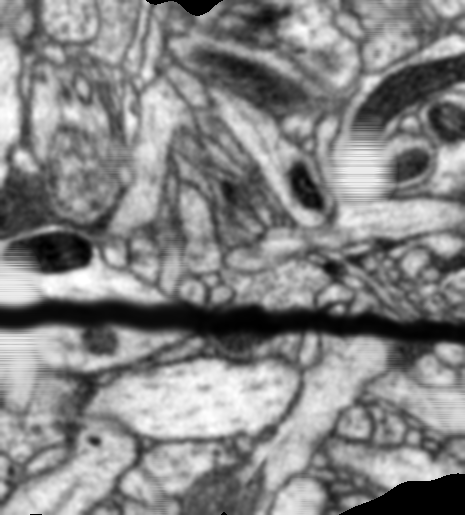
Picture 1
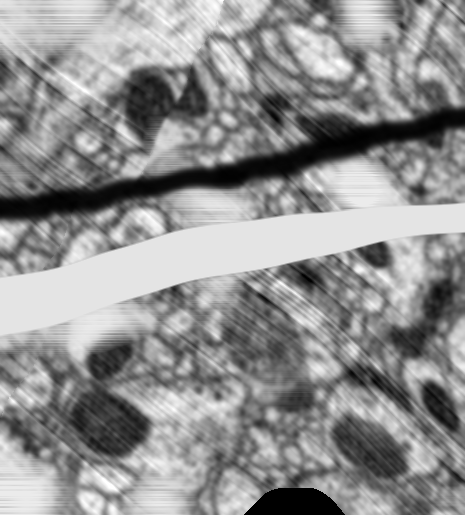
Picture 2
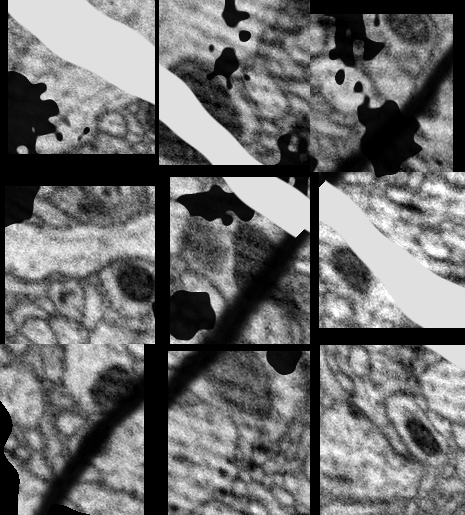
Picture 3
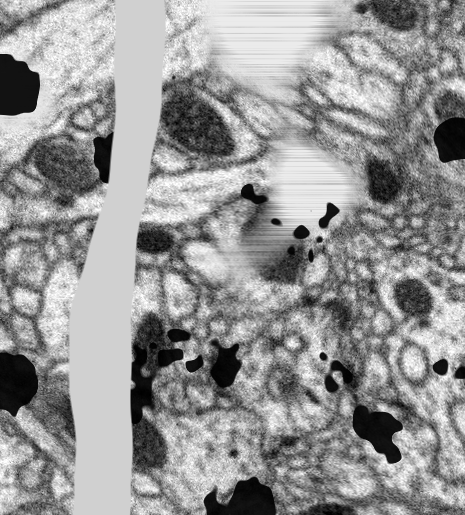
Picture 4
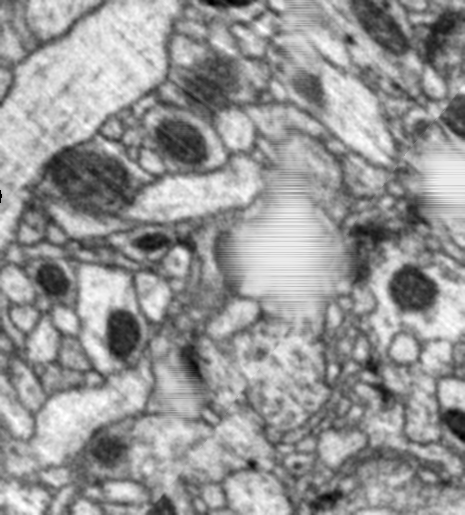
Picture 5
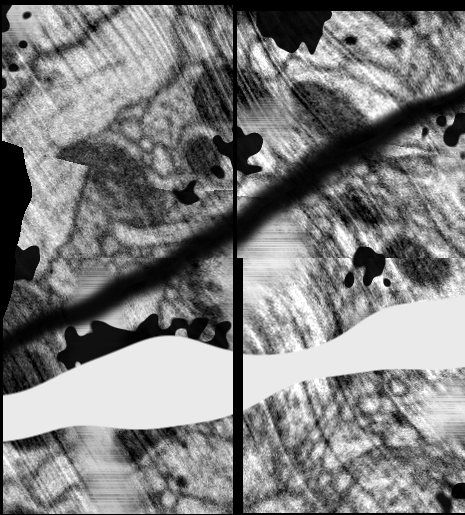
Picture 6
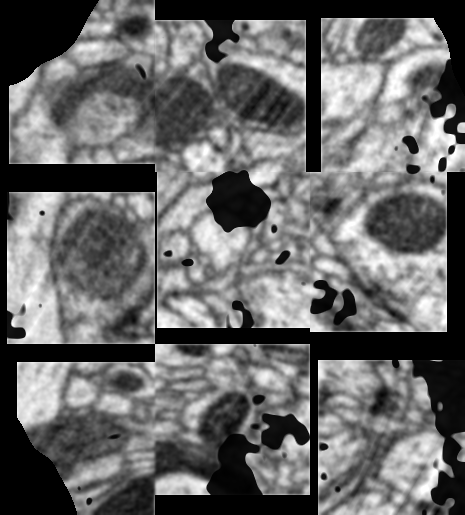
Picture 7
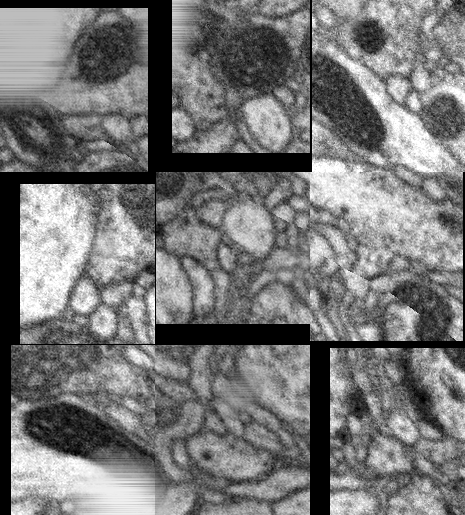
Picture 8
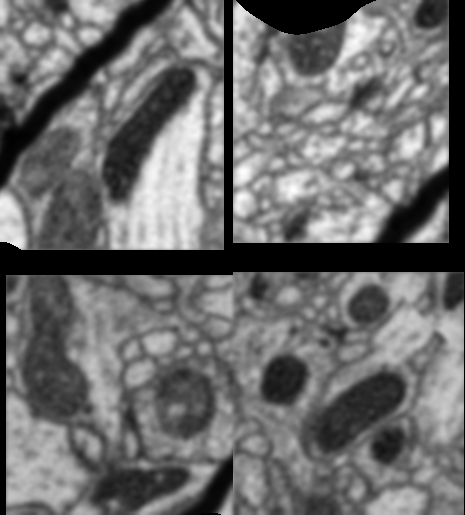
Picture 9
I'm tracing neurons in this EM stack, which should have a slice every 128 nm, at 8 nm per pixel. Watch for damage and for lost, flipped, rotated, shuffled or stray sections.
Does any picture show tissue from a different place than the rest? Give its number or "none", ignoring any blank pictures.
1

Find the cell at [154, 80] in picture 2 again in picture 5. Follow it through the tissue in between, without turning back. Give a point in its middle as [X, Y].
[193, 143]

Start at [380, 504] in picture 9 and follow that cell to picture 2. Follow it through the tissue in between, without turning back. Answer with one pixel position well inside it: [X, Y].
[230, 67]

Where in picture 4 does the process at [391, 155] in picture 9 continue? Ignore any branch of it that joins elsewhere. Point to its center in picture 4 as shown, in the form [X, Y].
[356, 483]

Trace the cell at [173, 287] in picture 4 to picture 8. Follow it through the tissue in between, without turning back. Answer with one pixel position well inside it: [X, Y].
[203, 292]

